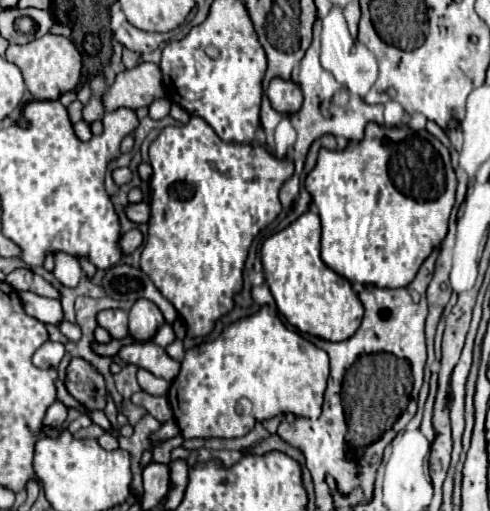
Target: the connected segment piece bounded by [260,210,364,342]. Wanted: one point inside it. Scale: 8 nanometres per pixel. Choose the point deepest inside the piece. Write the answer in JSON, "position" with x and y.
{"position":[314,299]}

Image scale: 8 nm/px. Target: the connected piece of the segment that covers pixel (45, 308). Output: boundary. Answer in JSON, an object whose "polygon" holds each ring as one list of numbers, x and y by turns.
{"polygon":[[20,292,20,298,22,298,26,314,34,316,36,320,40,320,44,324,54,324,54,326,64,322,64,312,62,312,62,306,58,300,44,298,34,292]]}

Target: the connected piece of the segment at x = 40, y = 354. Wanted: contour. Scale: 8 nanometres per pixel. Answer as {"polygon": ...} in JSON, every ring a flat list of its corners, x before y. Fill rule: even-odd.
{"polygon":[[48,340,46,344,42,344,42,346,36,350,32,362,34,362,38,368,56,368,56,366,60,364,60,360,64,358,64,354,66,354,66,350,64,350,62,344]]}

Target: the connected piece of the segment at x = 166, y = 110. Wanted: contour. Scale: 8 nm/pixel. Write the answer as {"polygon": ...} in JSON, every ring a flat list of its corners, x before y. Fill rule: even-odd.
{"polygon":[[160,98,160,100,154,100,150,104,150,118,152,120,160,120,164,116,170,114,170,102,166,98]]}

